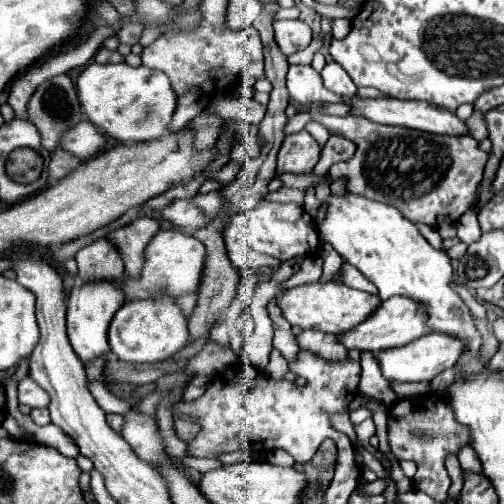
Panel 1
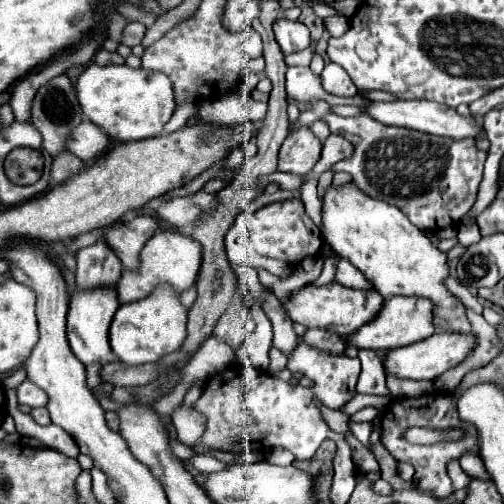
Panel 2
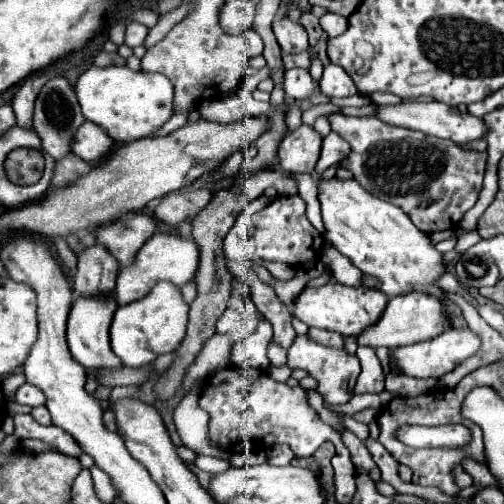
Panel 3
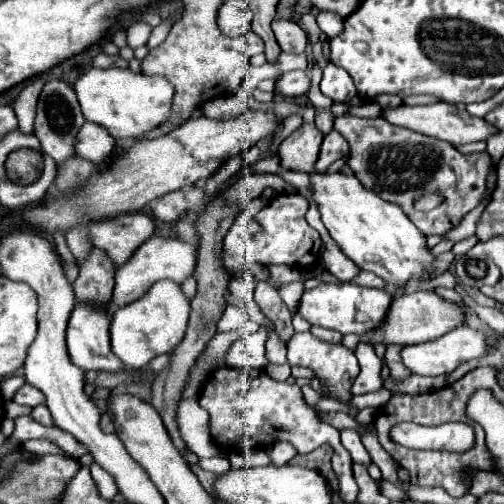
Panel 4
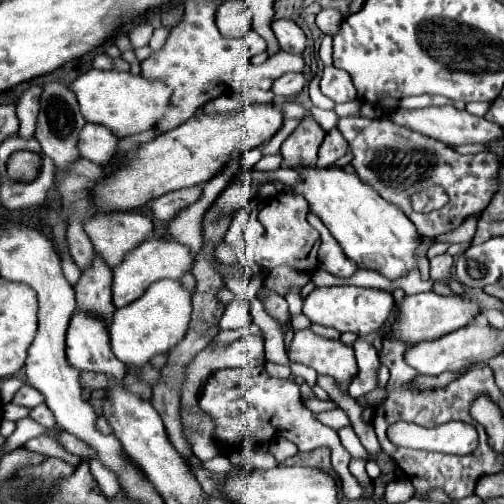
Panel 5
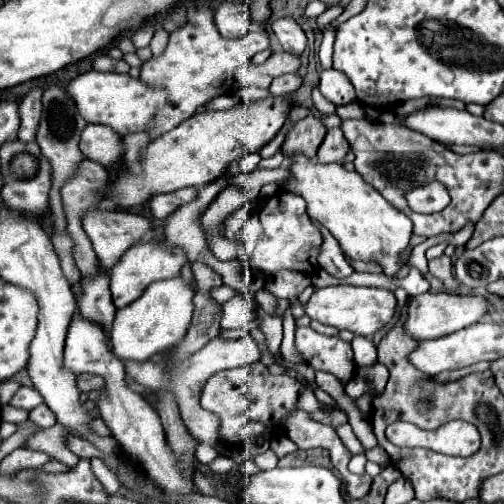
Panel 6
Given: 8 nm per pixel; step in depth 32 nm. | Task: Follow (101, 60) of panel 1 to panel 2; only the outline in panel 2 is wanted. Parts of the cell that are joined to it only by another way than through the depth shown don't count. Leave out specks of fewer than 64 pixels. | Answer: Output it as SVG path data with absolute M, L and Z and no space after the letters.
M100 50L96 56L94 56L94 62L98 66L108 66L108 64L124 64L124 58L118 54L118 52L106 52L106 50Z

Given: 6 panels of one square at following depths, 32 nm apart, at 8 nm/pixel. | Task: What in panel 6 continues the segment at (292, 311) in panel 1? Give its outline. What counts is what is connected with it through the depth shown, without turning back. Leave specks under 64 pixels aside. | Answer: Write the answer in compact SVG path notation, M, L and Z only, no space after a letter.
M338 284L338 286L316 290L304 310L312 320L318 320L322 324L336 326L338 330L350 330L352 334L360 334L360 336L372 336L390 324L390 320L396 316L396 306L398 300L390 290Z

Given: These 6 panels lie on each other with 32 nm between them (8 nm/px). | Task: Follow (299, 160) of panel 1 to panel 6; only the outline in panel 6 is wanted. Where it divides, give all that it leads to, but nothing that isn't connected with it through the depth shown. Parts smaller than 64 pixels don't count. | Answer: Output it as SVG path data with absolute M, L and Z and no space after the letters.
M308 114L306 118L294 122L294 126L288 130L286 140L282 144L282 152L286 156L292 156L296 152L304 152L308 158L316 158L316 150L322 144L326 136L326 126L320 118L314 114Z

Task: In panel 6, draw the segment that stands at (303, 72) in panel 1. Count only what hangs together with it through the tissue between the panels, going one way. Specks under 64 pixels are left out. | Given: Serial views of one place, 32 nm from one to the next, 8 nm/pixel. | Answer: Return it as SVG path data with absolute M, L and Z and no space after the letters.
M282 74L282 76L272 80L272 84L268 86L268 92L272 96L290 96L300 84L302 84L300 76L296 76L296 74Z

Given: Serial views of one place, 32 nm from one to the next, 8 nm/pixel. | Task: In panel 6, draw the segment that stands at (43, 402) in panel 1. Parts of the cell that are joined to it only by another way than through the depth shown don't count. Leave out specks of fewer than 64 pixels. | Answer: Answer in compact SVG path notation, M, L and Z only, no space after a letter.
M20 386L18 388L18 392L12 396L12 400L10 400L10 404L12 406L16 406L16 408L22 408L22 410L32 410L32 408L36 408L36 406L40 406L44 400L42 400L42 396L40 396L40 392L38 390L34 390L34 388L28 388L28 386Z

